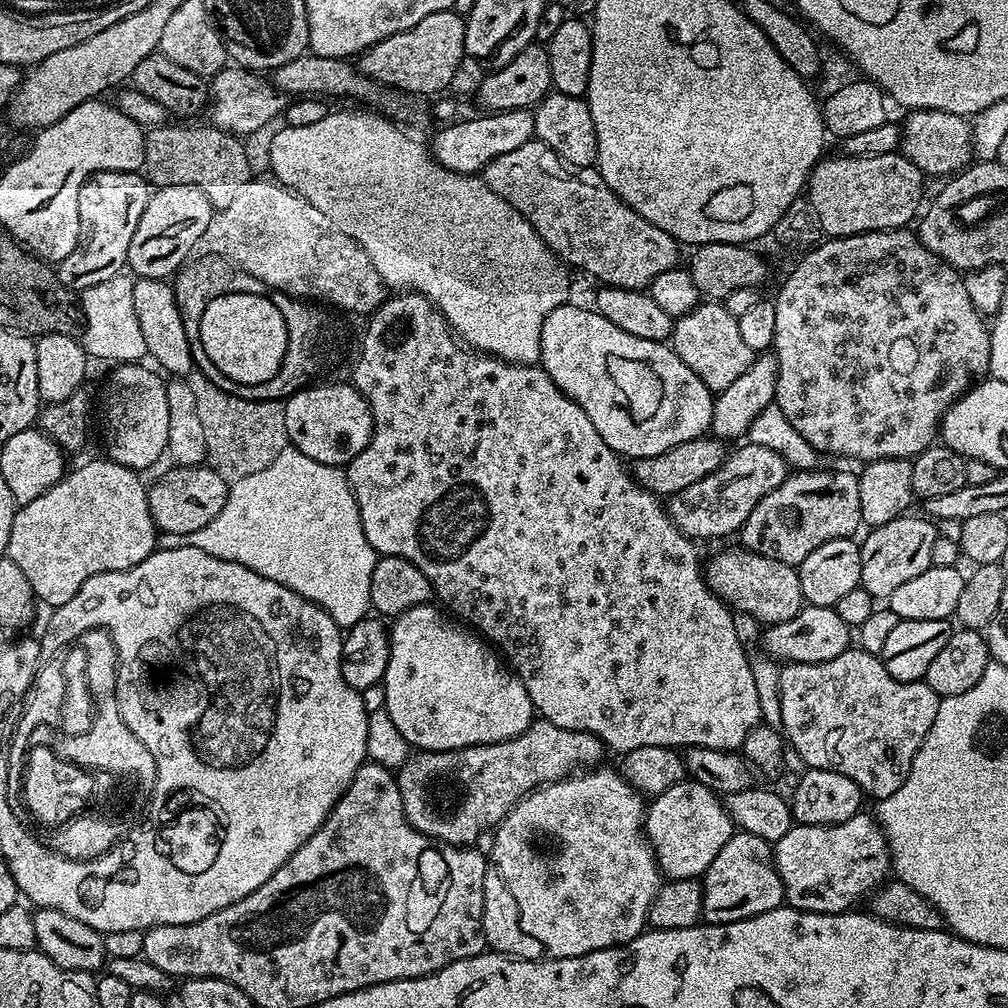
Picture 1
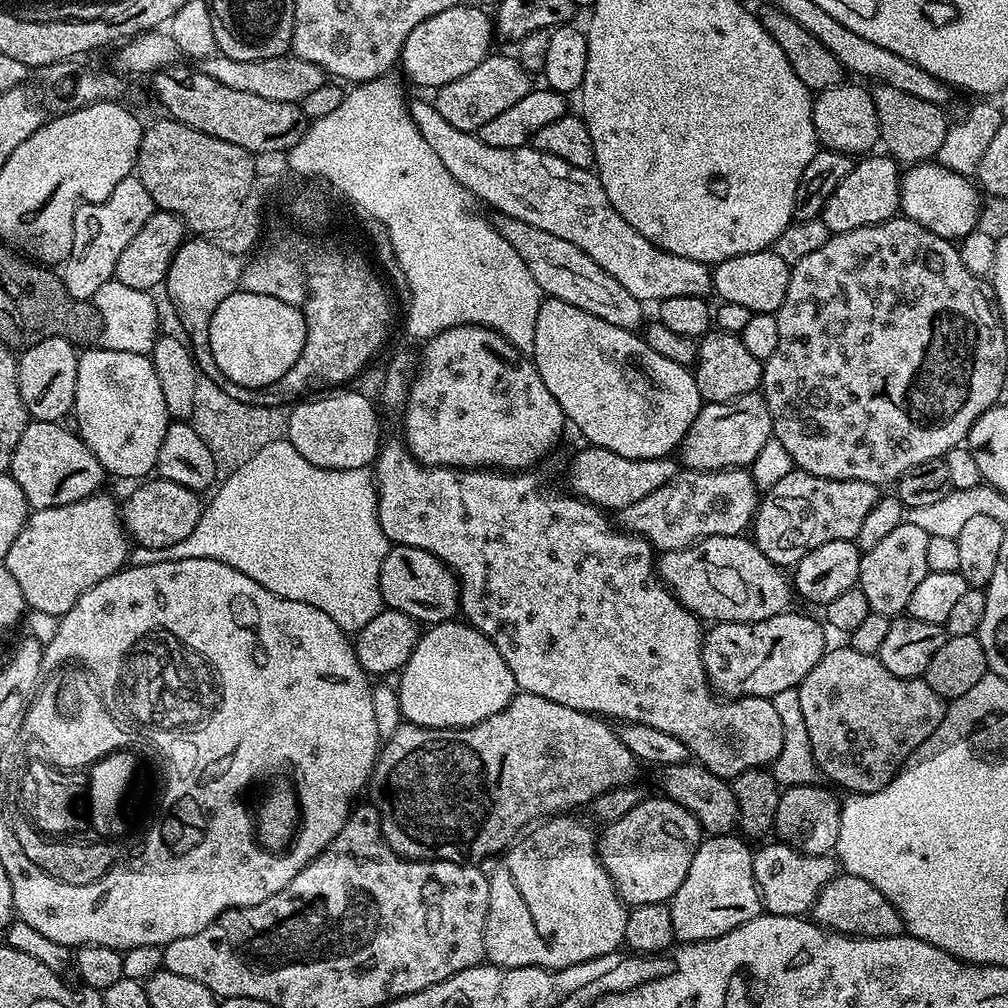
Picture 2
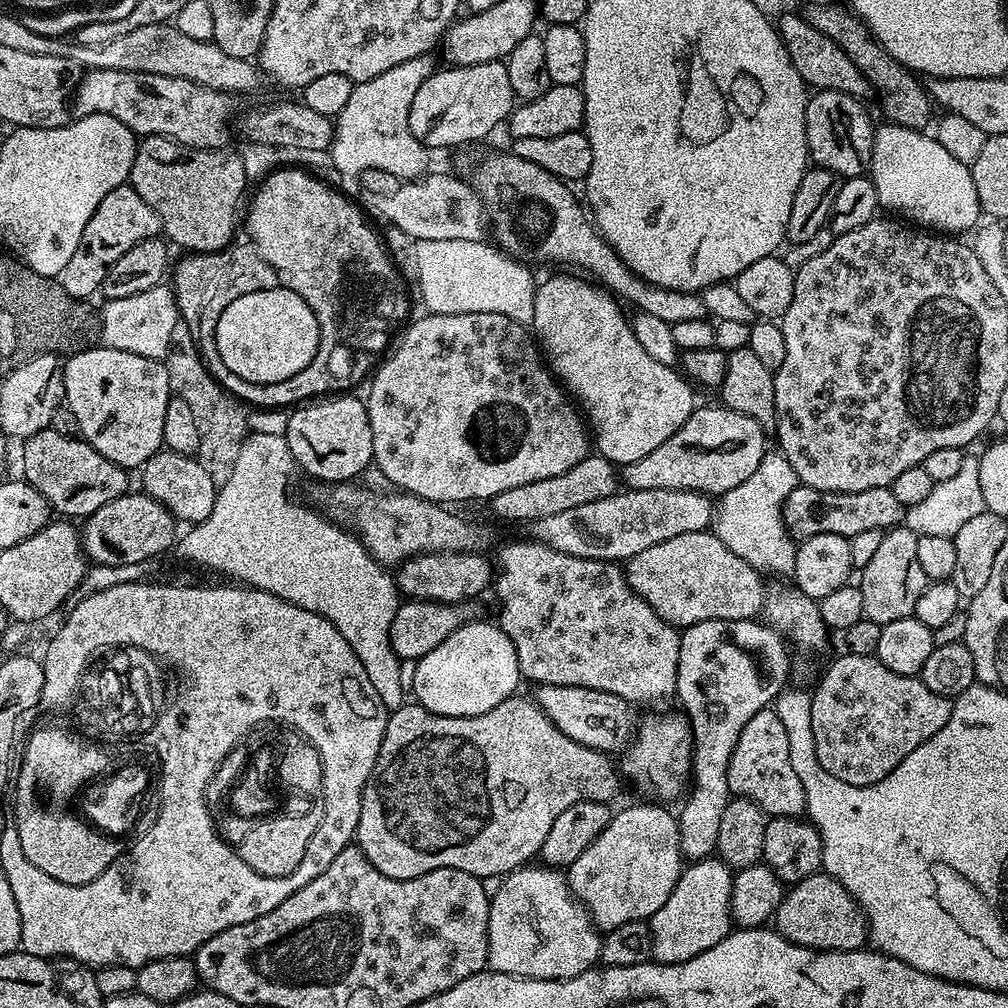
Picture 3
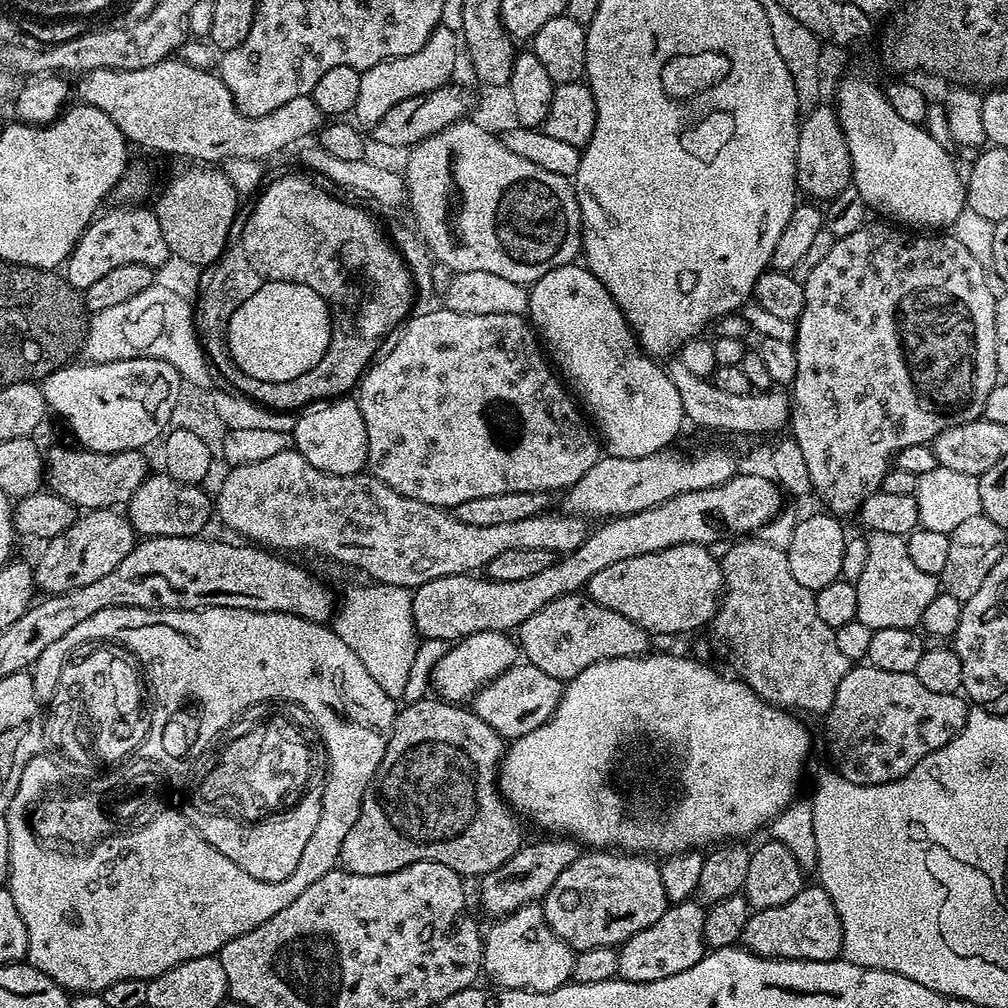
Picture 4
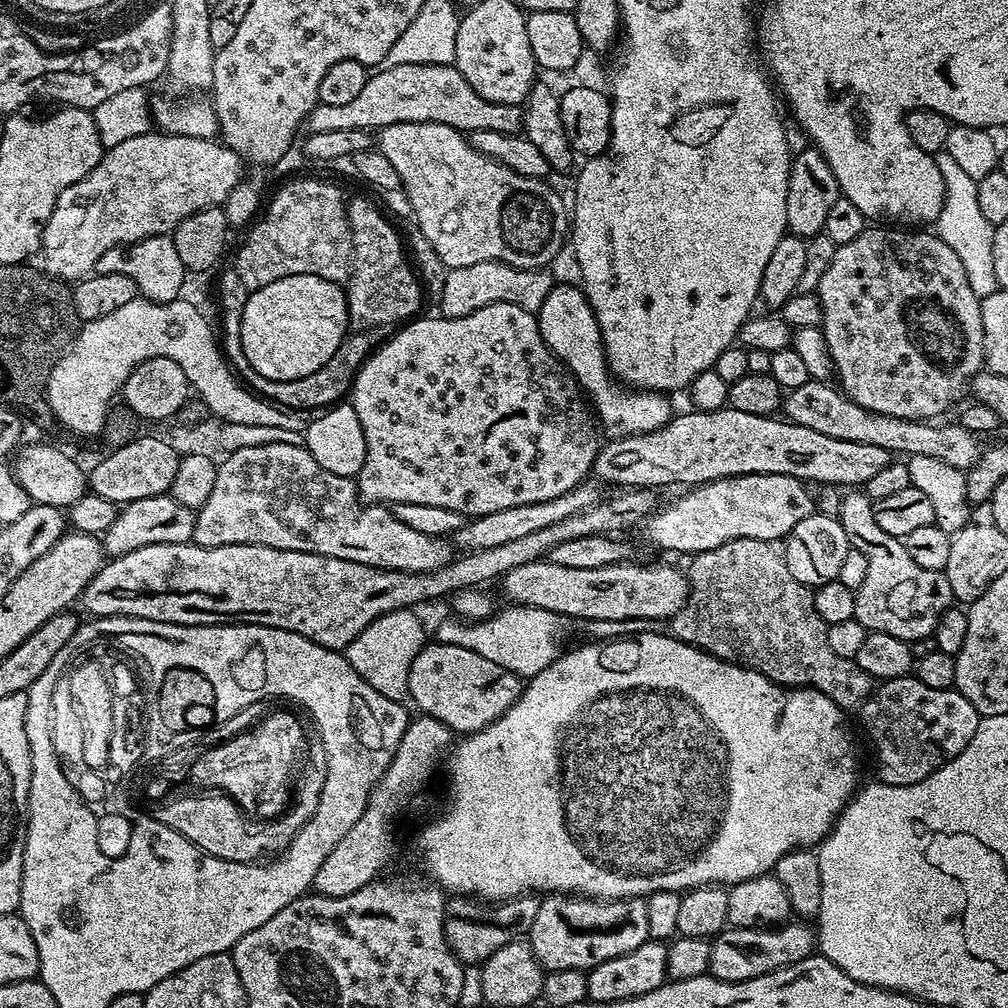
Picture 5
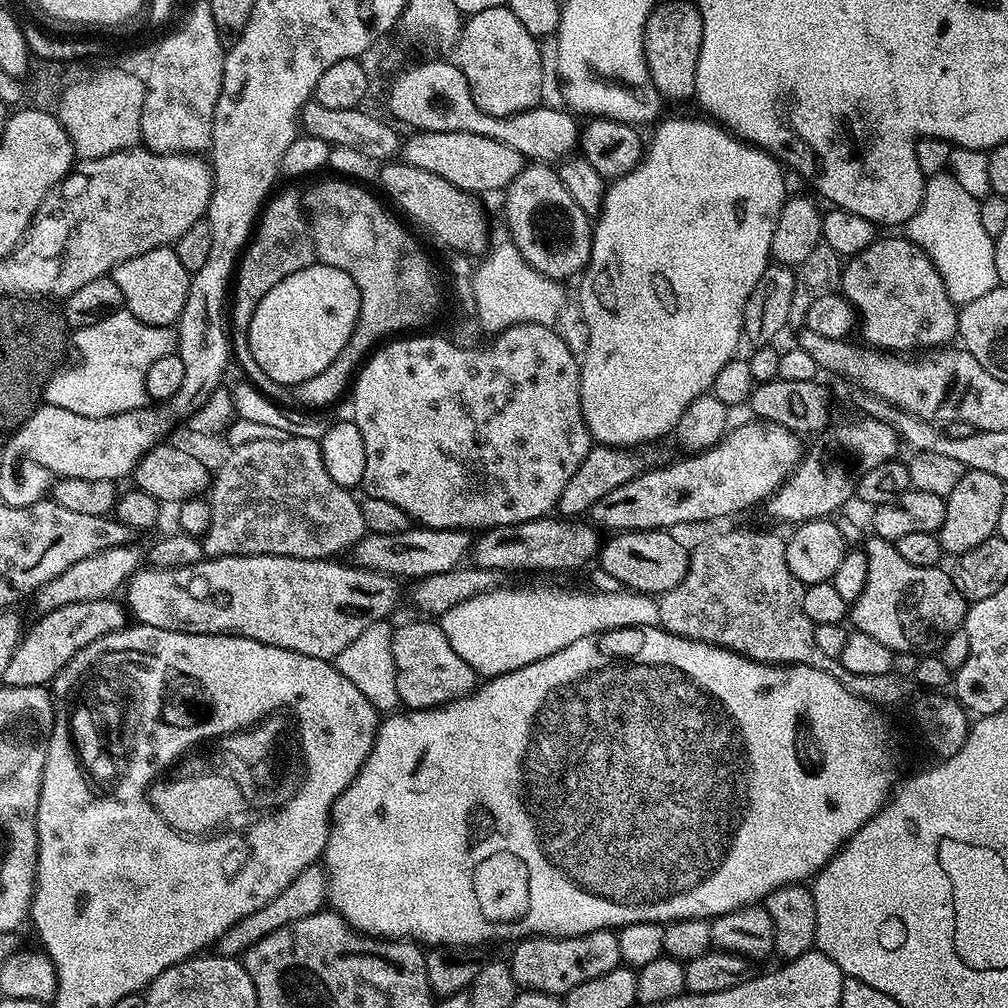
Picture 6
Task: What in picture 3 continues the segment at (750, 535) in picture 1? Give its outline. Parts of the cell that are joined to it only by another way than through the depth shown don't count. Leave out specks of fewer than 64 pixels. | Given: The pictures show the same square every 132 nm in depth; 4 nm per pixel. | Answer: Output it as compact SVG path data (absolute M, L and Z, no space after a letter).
M799 486L792 490L783 507L785 530L796 542L814 534L838 534L849 538L862 530L891 530L905 519L905 508L894 498L891 487L861 492L823 492Z

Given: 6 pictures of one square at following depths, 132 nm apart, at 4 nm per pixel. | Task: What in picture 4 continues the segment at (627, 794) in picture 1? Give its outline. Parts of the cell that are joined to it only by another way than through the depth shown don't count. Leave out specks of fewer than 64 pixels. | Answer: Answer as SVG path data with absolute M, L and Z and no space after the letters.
M539 903L523 904L514 909L509 916L499 917L492 929L487 929L484 936L484 967L485 977L489 976L493 985L502 988L525 988L528 992L549 992L558 990L563 984L572 980L572 971L576 965L577 953L546 922L546 914Z

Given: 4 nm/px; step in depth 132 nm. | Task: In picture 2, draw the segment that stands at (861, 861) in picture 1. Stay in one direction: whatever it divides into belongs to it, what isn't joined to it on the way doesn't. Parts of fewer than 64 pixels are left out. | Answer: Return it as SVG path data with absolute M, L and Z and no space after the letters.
M783 842L764 844L752 853L754 882L760 891L763 911L770 916L799 916L811 913L818 894L837 875L838 864L831 855L807 856Z

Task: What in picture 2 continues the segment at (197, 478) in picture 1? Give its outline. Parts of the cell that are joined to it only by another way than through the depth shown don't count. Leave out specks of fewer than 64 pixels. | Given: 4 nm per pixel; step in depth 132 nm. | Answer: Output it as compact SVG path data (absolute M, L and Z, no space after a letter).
M152 479L135 485L137 488L129 494L128 501L120 508L120 519L125 533L139 547L174 546L174 542L182 542L182 538L189 536L190 530L198 526L198 518L204 513L202 496L199 492L191 492L186 486L178 486L178 482Z

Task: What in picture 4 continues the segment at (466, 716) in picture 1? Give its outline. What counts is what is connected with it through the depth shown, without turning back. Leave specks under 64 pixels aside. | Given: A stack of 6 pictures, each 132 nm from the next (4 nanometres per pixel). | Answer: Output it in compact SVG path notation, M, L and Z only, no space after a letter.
M479 632L457 640L452 648L432 668L435 695L449 702L468 702L494 678L500 676L518 660L518 646L511 635L503 632Z

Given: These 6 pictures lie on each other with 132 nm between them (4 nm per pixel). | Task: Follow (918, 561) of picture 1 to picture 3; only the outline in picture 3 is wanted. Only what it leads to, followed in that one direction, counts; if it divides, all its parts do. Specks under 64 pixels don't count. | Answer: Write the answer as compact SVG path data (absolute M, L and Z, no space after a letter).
M897 526L885 531L882 547L859 573L858 587L862 594L864 619L878 622L881 626L906 618L915 613L922 590L929 586L929 580L918 563L917 535L905 526Z

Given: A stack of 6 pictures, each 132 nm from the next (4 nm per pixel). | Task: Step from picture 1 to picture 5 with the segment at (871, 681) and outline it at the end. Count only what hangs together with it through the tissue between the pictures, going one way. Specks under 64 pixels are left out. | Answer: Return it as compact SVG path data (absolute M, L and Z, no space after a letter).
M915 675L899 676L883 681L864 701L858 715L864 728L873 736L877 748L876 772L879 783L890 786L910 786L922 782L947 760L958 758L974 738L981 715L955 687L934 690Z

